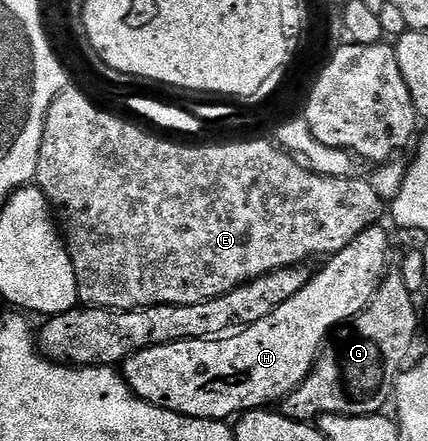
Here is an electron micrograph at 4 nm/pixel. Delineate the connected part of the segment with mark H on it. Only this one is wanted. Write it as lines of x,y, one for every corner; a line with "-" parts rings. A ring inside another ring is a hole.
377,224
363,230
350,245
323,263
324,270
317,269
313,273
310,284
306,284
302,292
297,292
294,300
286,300
282,308
274,308
270,316
262,316
262,320
253,326
243,327
218,338
182,340
134,352
122,363
122,373
129,388
142,400
158,408
191,418
228,420
231,414
243,416
250,410
268,408
283,402
284,397
294,392
294,388
298,388
302,380
306,380
306,376
312,373
312,365
320,357
333,331
367,308
381,280
388,273
388,234
382,227

